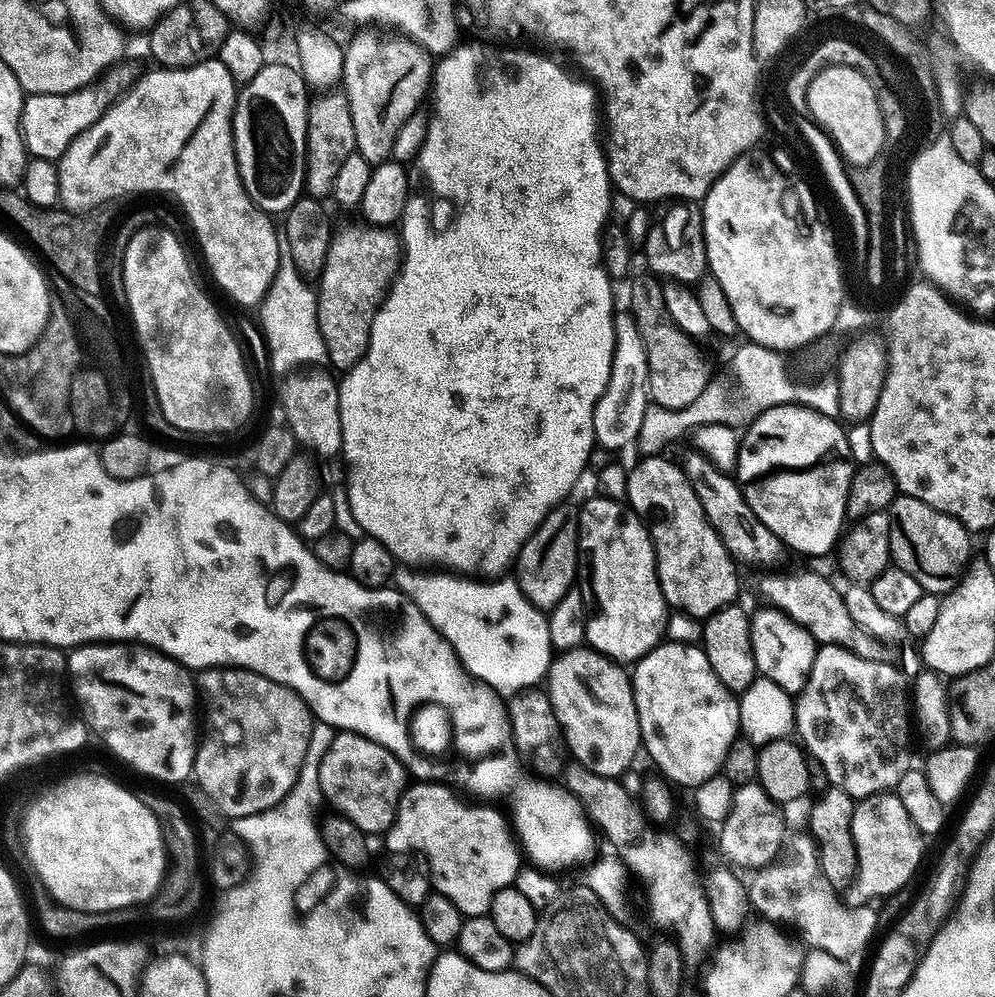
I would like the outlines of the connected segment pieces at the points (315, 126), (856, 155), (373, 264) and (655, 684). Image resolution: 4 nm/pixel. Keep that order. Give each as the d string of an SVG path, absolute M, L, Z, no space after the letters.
M328 90L309 99L306 150L308 161L304 163L304 187L307 195L313 198L331 197L334 178L338 178L342 162L346 162L346 158L350 158L356 152L354 118L351 117L350 102L343 91Z
M834 65L823 69L810 82L808 116L811 117L833 143L848 166L877 163L880 151L886 148L882 113L874 86L858 70Z
M359 223L341 232L339 229L333 235L328 257L318 277L318 326L328 348L327 363L339 370L353 368L366 354L372 319L396 280L402 259L402 241L391 227Z
M661 642L631 669L634 706L638 710L638 726L643 751L657 764L659 775L673 785L681 784L685 790L697 788L706 778L717 775L724 767L726 750L740 736L737 693L726 690L718 682L718 674L710 667L703 647L695 644Z

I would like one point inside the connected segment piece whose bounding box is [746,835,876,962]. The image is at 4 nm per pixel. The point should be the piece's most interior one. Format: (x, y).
(792, 891)

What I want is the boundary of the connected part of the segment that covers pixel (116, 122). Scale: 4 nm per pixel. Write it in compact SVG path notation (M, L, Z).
M218 58L198 62L189 68L162 68L153 67L153 72L148 72L139 77L132 87L120 97L119 100L107 108L82 134L78 134L70 142L70 146L65 150L56 164L58 170L58 188L60 190L60 204L69 212L81 214L91 213L96 210L99 204L104 204L107 200L112 200L115 196L124 196L127 192L169 192L178 203L184 207L184 212L188 215L188 220L192 223L192 228L196 231L196 240L200 243L200 248L204 251L204 260L208 263L208 268L212 271L212 276L216 279L216 284L233 300L236 304L241 304L244 308L255 309L261 305L264 296L270 290L271 283L274 282L275 272L279 266L279 242L278 228L272 225L273 217L267 212L263 212L257 204L252 201L250 194L246 194L246 186L240 177L238 162L236 161L236 151L232 141L232 115L236 109L236 98L238 95L238 85L234 78L230 78L230 70L222 66Z

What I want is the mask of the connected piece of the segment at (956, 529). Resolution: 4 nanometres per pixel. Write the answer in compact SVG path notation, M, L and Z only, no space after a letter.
M903 494L893 500L890 515L891 563L906 570L906 574L914 574L925 593L943 594L956 587L974 556L973 533L964 528L962 522L950 518L950 514L942 514L942 510L934 510L934 506L926 506L926 502Z

